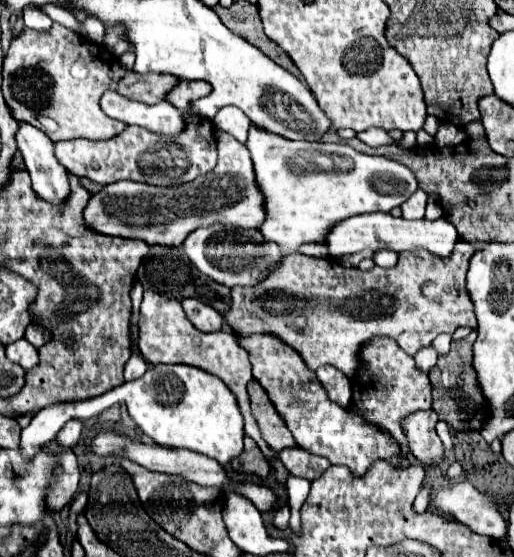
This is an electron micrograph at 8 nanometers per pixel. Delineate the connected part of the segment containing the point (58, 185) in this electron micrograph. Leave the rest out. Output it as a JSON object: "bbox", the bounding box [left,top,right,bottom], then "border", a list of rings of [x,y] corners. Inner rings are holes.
{"bbox":[16,122,70,204],"border":[[[18,122],[16,144],[32,176],[34,192],[46,202],[62,204],[70,194],[70,184],[66,176],[68,170],[52,154],[52,140],[42,130],[36,130],[36,126],[28,126],[28,122]]]}

